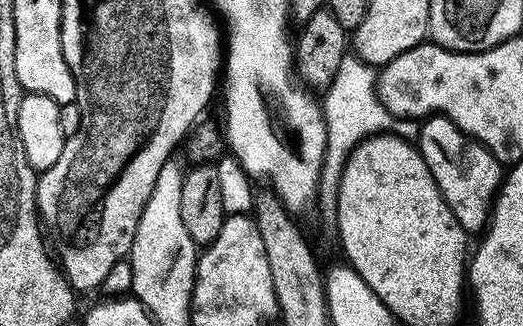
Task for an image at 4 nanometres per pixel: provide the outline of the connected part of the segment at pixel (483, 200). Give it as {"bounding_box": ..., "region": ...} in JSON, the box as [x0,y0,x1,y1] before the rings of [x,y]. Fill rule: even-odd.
{"bounding_box":[415,116,503,232],"region":[[[444,116],[426,117],[420,123],[415,142],[447,208],[455,212],[455,220],[459,220],[467,232],[484,231],[503,181],[502,163],[486,146],[482,146],[476,138],[470,138]]]}

